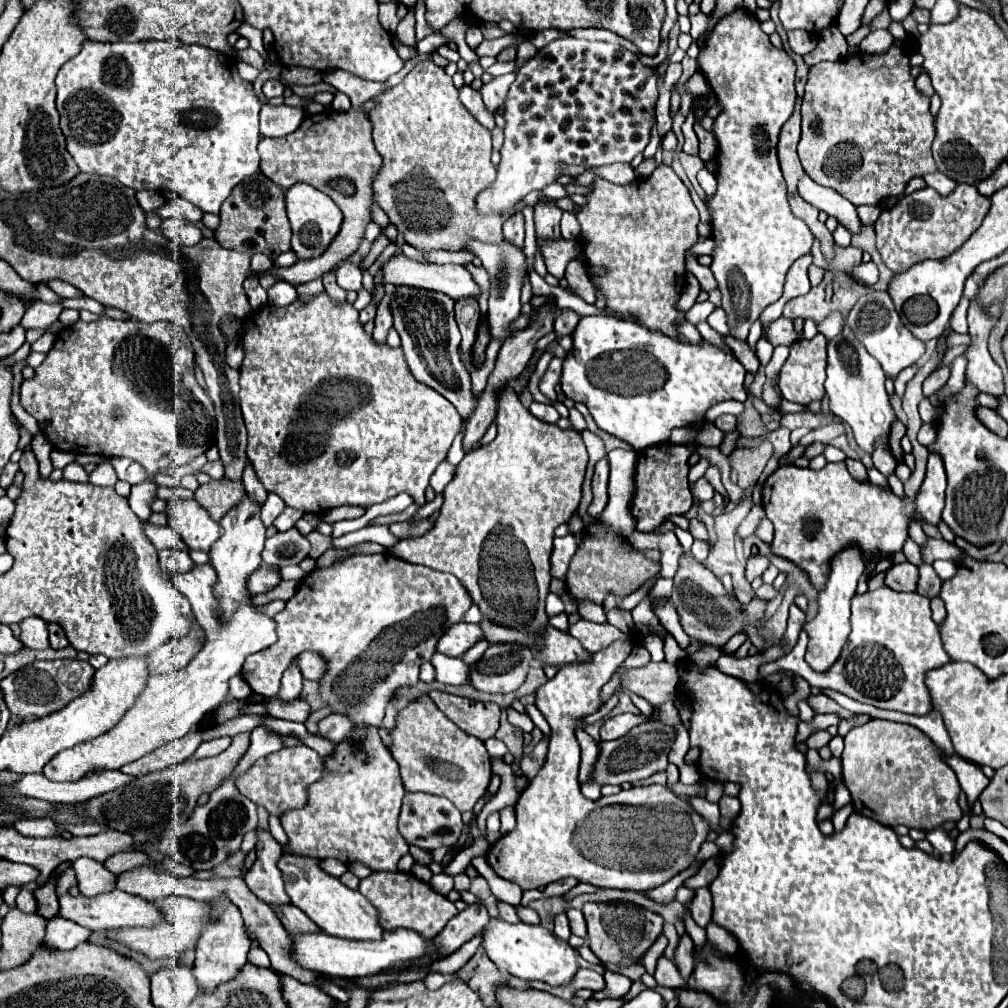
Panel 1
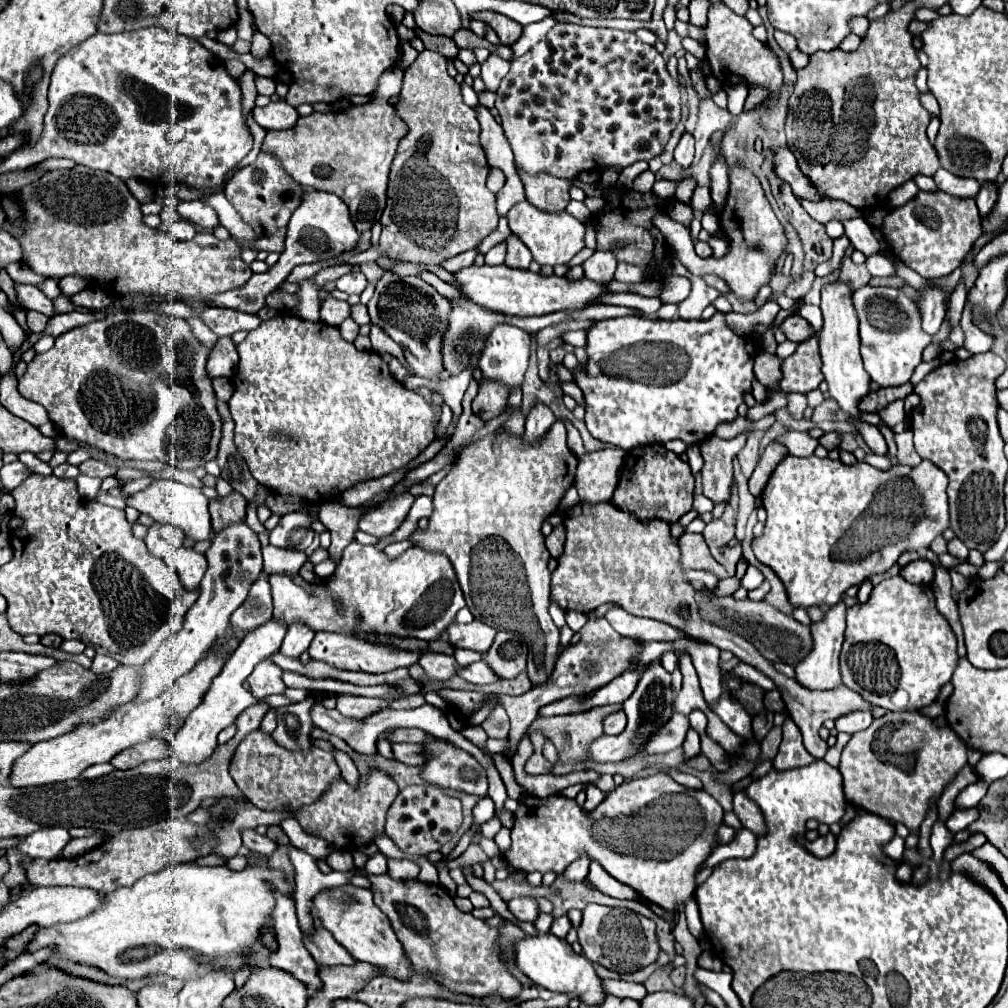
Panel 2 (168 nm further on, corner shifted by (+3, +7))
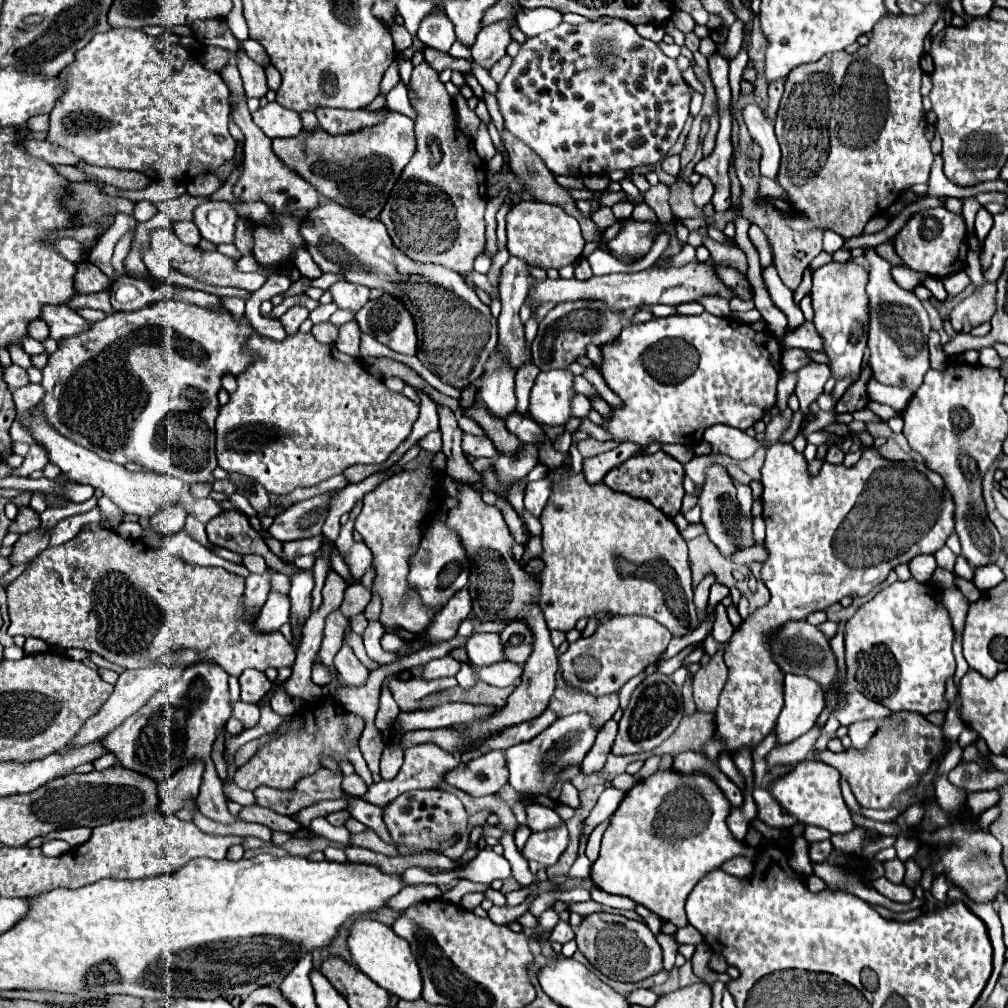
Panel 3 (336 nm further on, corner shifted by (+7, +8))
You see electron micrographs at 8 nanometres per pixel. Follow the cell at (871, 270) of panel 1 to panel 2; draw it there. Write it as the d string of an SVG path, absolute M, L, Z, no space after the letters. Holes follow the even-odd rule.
M872 254L866 258L866 268L872 276L894 276L894 266L882 254Z

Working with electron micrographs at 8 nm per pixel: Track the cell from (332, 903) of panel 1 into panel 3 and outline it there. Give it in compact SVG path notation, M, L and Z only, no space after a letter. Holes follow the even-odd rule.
M360 919L354 923L350 937L348 937L348 949L352 953L352 959L356 961L358 969L368 975L374 983L390 991L392 995L406 999L406 1001L416 1001L422 997L422 975L420 967L416 963L416 957L412 955L412 949L408 941L398 937L390 927L372 921L372 919Z

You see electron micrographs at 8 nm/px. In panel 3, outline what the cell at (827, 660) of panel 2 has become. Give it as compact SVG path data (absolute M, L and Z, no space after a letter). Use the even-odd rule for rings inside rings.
M786 675L784 707L776 723L776 745L786 745L816 725L824 709L820 687L808 677Z

